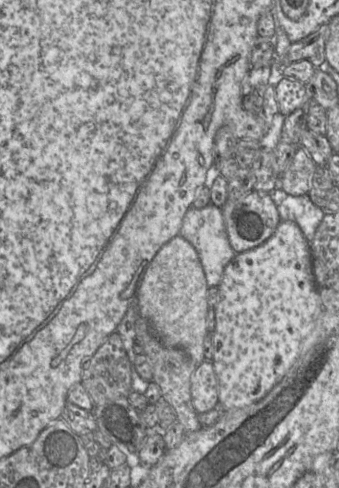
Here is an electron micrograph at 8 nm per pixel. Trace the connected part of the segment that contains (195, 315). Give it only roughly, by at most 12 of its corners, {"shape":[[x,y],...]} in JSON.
{"shape":[[180,235],[136,288],[162,344],[205,360],[208,288]]}

